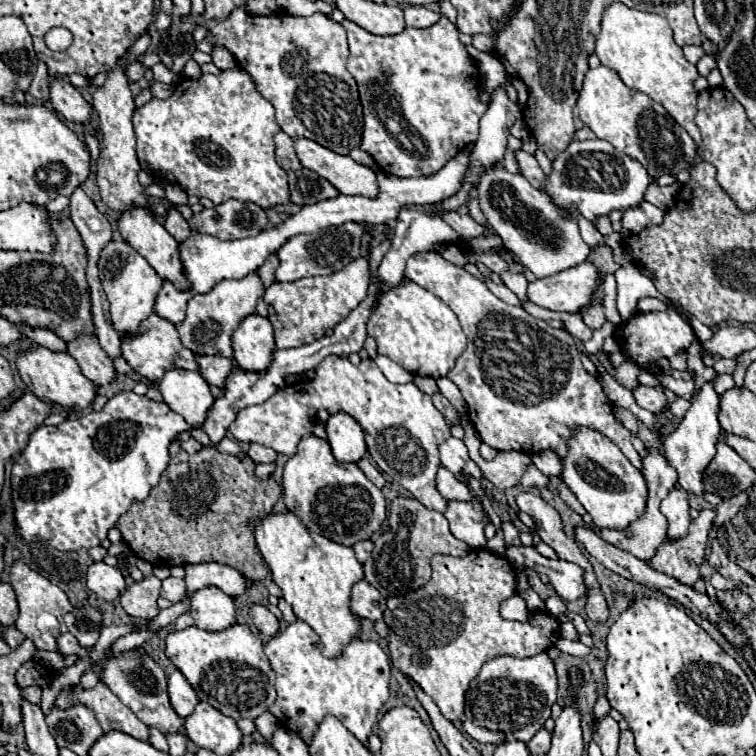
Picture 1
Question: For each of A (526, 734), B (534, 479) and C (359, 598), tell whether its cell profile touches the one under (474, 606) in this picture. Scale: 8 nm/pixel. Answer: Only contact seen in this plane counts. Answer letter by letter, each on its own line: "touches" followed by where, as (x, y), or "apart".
A: touches (488, 660)
B: apart
C: touches (385, 609)

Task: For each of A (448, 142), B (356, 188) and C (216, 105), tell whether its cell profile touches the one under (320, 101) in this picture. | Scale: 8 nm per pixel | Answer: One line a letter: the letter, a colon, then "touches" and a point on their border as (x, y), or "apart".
A: touches (356, 83)
B: touches (321, 144)
C: touches (261, 94)

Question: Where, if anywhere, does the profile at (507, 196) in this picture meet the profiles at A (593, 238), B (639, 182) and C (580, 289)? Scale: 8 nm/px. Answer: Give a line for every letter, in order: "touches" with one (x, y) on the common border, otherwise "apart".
A: touches (580, 233)
B: touches (552, 203)
C: touches (561, 270)

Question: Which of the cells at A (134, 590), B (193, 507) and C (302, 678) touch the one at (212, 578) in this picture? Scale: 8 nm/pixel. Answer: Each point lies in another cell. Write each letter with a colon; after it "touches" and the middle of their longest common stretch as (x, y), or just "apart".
A: apart
B: touches (222, 564)
C: apart

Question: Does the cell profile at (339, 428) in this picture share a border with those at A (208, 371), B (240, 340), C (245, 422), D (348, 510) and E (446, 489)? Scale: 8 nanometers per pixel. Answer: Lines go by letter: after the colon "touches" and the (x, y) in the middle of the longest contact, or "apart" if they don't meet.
A: apart
B: apart
C: touches (359, 426)
D: touches (337, 458)
E: apart

